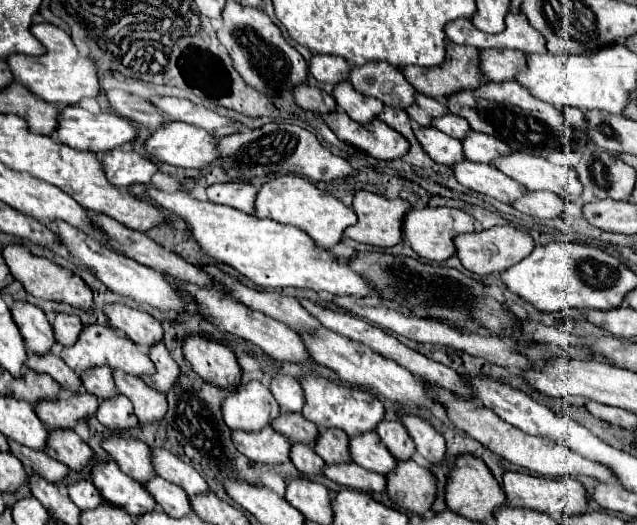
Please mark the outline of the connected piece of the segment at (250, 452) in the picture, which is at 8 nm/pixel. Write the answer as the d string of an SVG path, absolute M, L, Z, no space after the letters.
M263 427L261 431L231 431L231 441L245 457L257 463L287 463L289 461L289 439L277 433L273 427Z

